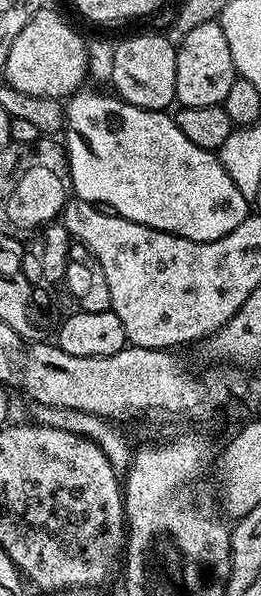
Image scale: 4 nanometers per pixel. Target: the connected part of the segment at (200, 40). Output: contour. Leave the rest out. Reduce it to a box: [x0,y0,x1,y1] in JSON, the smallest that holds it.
[175,21,237,108]

